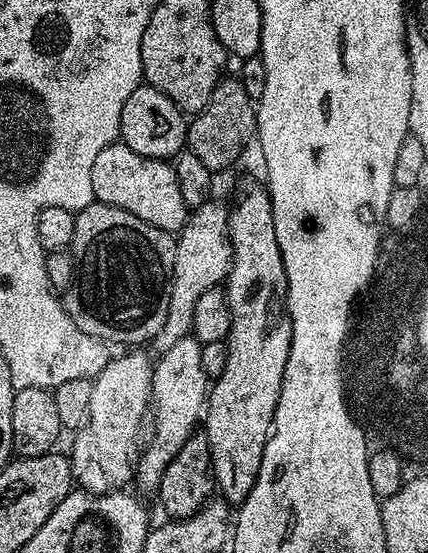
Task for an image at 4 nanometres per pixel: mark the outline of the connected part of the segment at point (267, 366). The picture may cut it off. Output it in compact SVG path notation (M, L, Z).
M247 180L235 192L235 201L230 201L230 211L227 213L227 237L231 239L231 269L227 271L227 279L225 281L225 291L227 294L227 305L231 307L231 333L227 335L227 357L225 358L225 370L210 385L209 395L205 408L205 435L209 442L209 450L211 451L211 474L215 482L218 495L226 500L231 506L238 506L245 502L245 498L249 498L249 490L253 490L253 486L259 477L261 470L261 458L265 454L265 446L267 438L271 434L271 426L275 423L275 407L279 401L281 394L281 386L283 385L283 375L285 374L285 366L287 359L291 353L291 315L287 312L287 275L285 274L285 262L281 258L281 246L277 246L277 230L273 226L273 214L271 213L271 195L267 193L266 187L262 183L259 184L255 180Z

